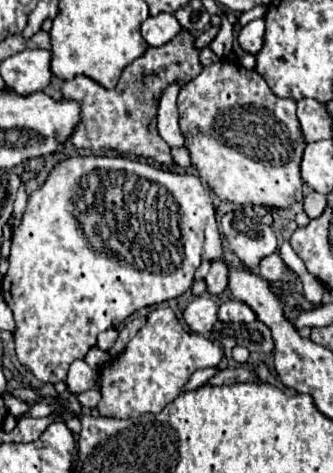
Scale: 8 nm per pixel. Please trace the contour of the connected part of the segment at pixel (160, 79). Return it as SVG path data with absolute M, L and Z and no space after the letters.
M181 31L173 41L163 47L149 47L143 57L133 61L117 87L107 91L85 75L77 75L71 81L65 81L61 87L65 101L79 101L81 119L75 127L69 141L77 149L115 149L119 153L135 153L141 157L151 157L157 163L171 165L169 145L157 133L157 105L159 97L169 83L175 79L191 81L201 73L199 51L193 47L195 37L187 31Z

